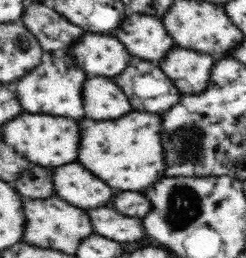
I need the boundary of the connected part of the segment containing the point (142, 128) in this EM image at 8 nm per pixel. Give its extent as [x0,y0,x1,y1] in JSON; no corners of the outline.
[79,112,165,190]

